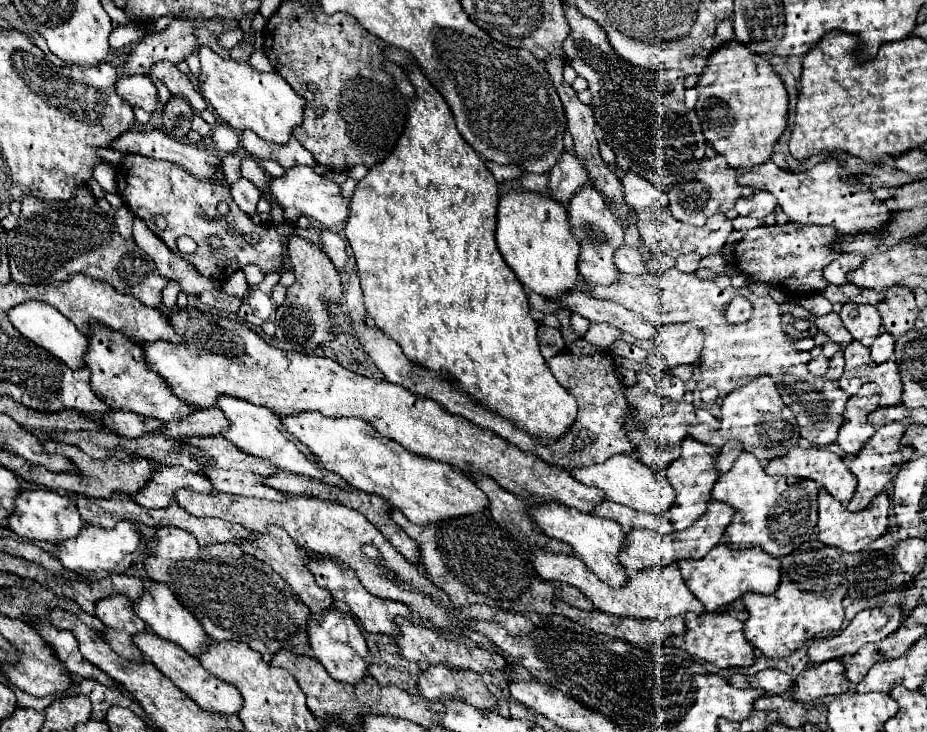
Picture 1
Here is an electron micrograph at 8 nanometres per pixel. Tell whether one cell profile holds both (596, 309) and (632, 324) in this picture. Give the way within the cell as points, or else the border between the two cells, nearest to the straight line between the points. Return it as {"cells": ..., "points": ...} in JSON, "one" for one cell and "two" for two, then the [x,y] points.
{"cells":"one","points":[[615,309]]}

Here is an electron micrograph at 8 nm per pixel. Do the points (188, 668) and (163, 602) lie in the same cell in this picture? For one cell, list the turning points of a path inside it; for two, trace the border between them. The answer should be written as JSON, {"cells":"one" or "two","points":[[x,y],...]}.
{"cells":"two","points":[[148,629],[157,636],[178,644],[187,654],[200,660]]}

